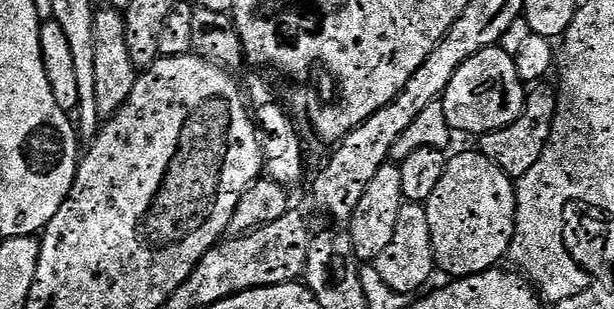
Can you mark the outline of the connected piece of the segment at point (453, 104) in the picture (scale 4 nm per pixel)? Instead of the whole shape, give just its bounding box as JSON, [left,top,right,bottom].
[439,45,527,137]

